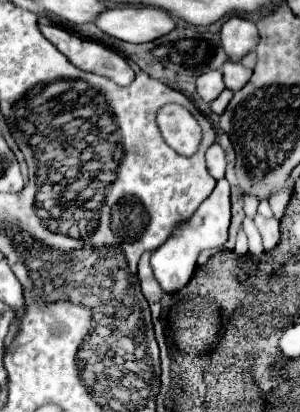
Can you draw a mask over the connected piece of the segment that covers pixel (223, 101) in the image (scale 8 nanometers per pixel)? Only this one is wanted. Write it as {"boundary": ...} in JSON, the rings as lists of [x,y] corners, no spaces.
{"boundary":[[[224,89],[224,91],[222,91],[222,95],[220,95],[218,99],[214,99],[214,103],[210,103],[212,111],[214,111],[216,115],[222,115],[222,113],[224,113],[224,109],[228,107],[230,99],[232,99],[232,91],[230,91],[230,89]]]}

